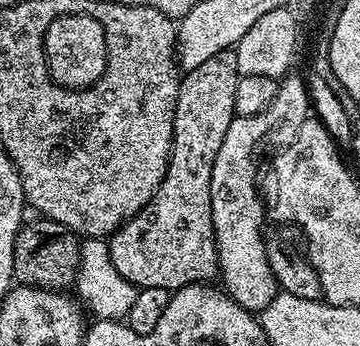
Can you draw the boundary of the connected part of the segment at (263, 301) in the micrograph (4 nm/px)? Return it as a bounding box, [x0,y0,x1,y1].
[210,75,309,307]

